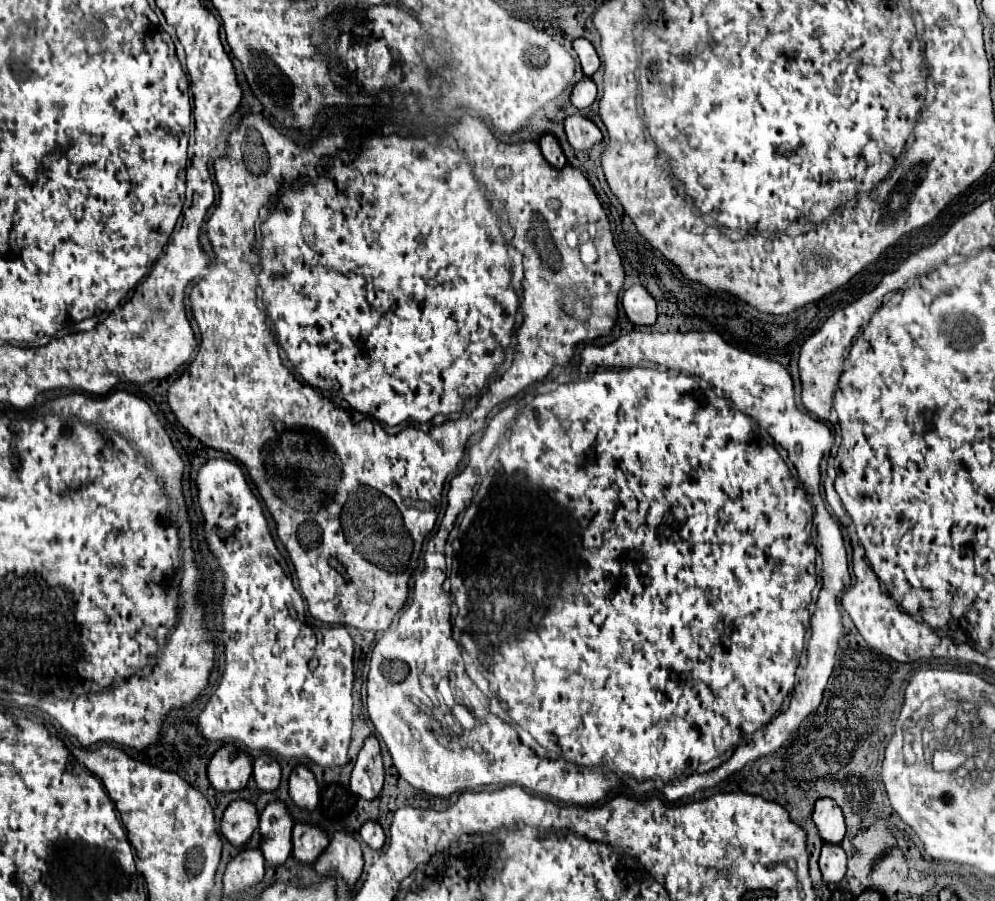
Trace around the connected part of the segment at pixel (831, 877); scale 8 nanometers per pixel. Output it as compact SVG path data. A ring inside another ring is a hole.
M824 843L820 853L820 871L824 883L840 883L846 873L846 853L840 845Z

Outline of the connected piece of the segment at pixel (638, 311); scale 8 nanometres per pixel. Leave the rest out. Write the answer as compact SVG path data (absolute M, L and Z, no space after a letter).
M632 285L624 291L622 307L636 325L654 325L656 321L656 301L642 285Z

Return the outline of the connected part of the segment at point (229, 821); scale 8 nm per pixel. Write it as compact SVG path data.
M232 801L228 809L224 811L220 829L222 835L234 845L234 847L244 847L246 841L252 837L252 833L258 827L258 813L256 807L250 801Z

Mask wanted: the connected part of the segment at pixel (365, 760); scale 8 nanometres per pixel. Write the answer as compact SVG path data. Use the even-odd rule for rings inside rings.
M368 737L352 769L350 791L366 801L374 801L384 785L384 763L376 737Z

